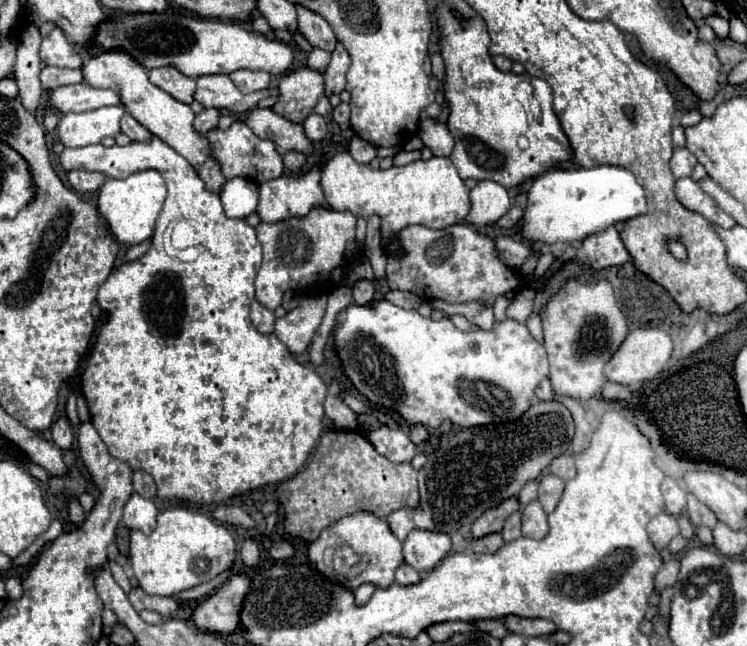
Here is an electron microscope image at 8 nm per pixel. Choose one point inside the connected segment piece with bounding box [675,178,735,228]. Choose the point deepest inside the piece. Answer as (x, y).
(688, 192)

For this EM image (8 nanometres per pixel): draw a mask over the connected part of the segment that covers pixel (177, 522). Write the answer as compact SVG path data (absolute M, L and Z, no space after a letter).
M187 508L161 510L157 514L155 530L149 536L133 530L129 546L131 566L139 580L139 586L147 594L157 596L171 596L209 582L217 574L229 570L237 556L235 540L221 522Z

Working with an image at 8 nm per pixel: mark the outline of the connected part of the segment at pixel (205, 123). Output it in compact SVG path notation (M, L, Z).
M205 108L201 114L195 116L193 128L195 128L197 132L205 134L207 130L211 130L211 128L217 126L217 120L219 120L219 110L215 110L215 108Z

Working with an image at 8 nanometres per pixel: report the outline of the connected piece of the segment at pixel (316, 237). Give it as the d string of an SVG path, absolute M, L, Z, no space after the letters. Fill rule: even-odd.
M317 206L303 218L293 216L275 224L261 222L255 230L263 246L263 264L255 276L255 298L265 308L275 310L285 290L311 290L315 284L327 282L335 266L343 266L345 244L355 238L355 216Z

